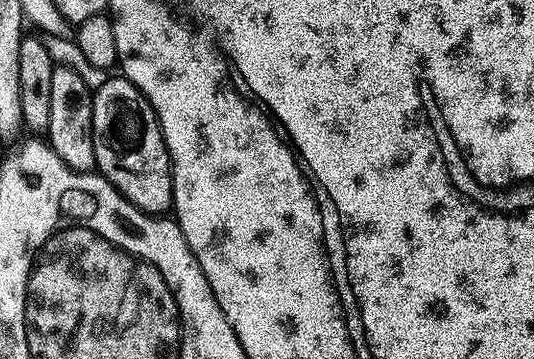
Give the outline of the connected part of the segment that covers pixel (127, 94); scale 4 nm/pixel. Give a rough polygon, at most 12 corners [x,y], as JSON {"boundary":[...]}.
{"boundary":[[124,77],[93,92],[97,170],[134,207],[174,206],[170,150]]}

